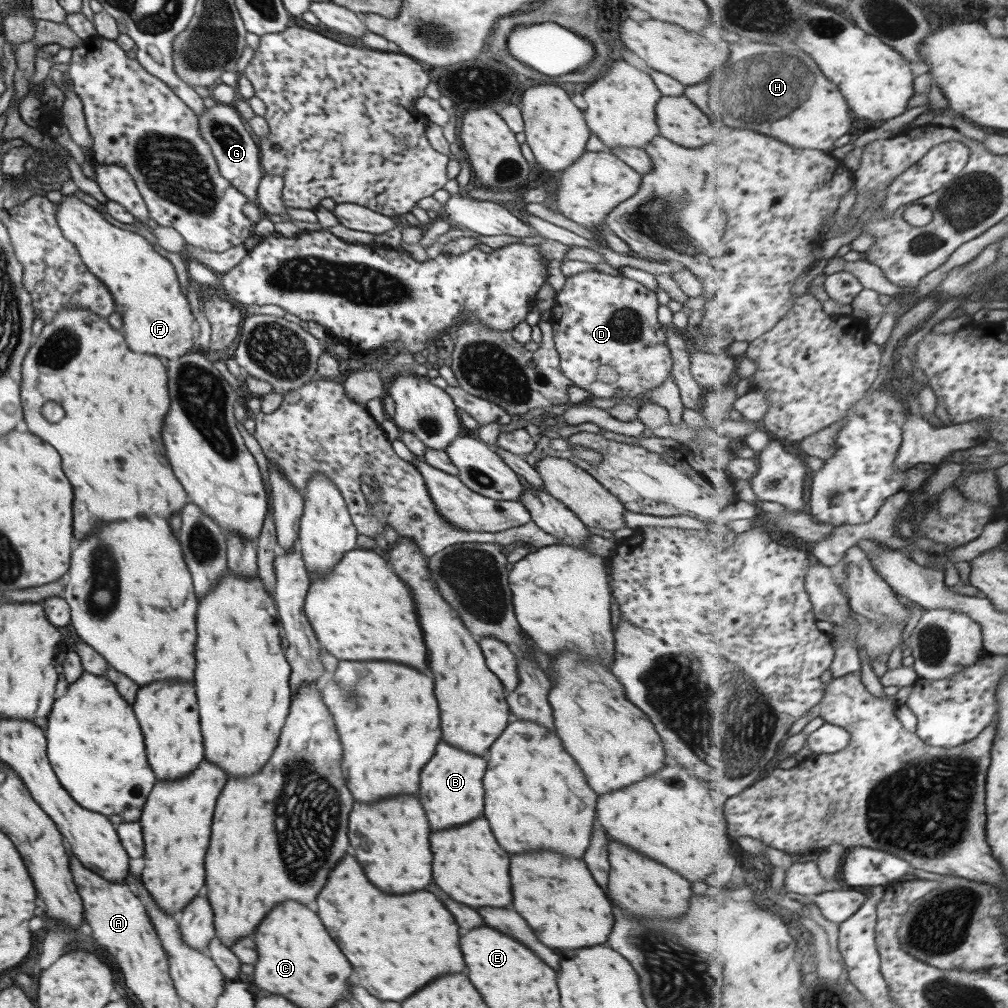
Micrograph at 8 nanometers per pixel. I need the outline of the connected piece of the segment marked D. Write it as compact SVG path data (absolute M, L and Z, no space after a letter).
M591 270L569 276L565 280L563 287L557 293L555 292L554 299L551 313L545 323L549 323L552 328L552 341L558 354L559 368L561 369L561 373L571 381L571 384L589 392L590 398L644 398L644 394L647 394L647 389L661 384L665 380L665 377L669 375L672 362L669 356L669 349L665 345L665 328L657 322L655 314L658 306L655 292L648 290L645 286L639 284L639 282L635 282L635 280L625 278L621 274L619 276L611 276L611 274Z

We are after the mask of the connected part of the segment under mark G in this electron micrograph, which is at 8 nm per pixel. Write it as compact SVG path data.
M216 102L210 108L205 108L203 114L197 116L199 123L200 136L205 140L211 149L211 154L215 159L218 170L223 178L235 190L239 190L249 203L256 202L256 188L259 180L263 178L263 170L260 165L260 151L257 142L245 121L233 107L233 104L221 104Z

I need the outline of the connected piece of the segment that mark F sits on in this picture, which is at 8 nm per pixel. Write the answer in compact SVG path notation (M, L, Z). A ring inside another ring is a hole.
M69 194L57 204L55 221L61 235L73 243L81 262L111 293L114 308L121 314L121 334L133 352L161 358L177 358L193 346L193 314L181 293L173 266L142 236L108 223L97 210Z

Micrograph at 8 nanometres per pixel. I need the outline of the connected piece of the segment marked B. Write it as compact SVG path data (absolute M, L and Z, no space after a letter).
M445 742L437 744L433 758L427 762L427 766L423 766L419 776L419 802L425 810L425 818L433 832L463 826L483 816L482 776L485 767L485 757L473 756L449 744L445 746Z

